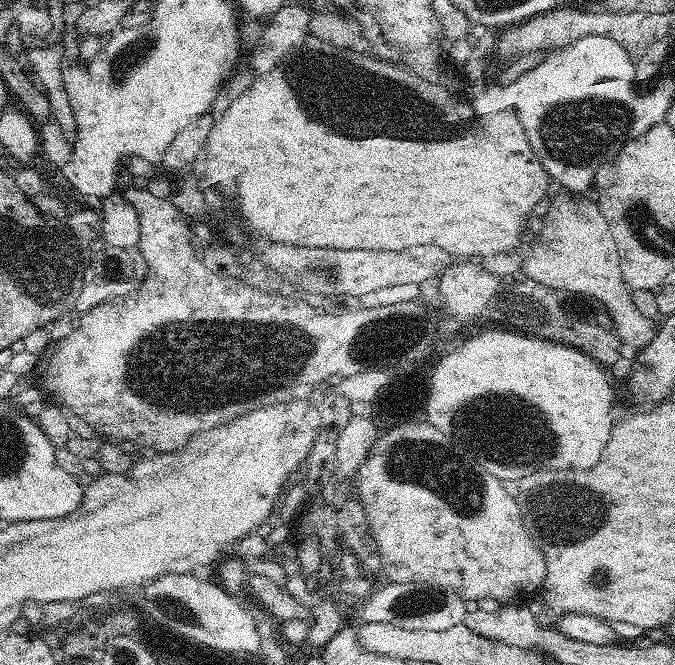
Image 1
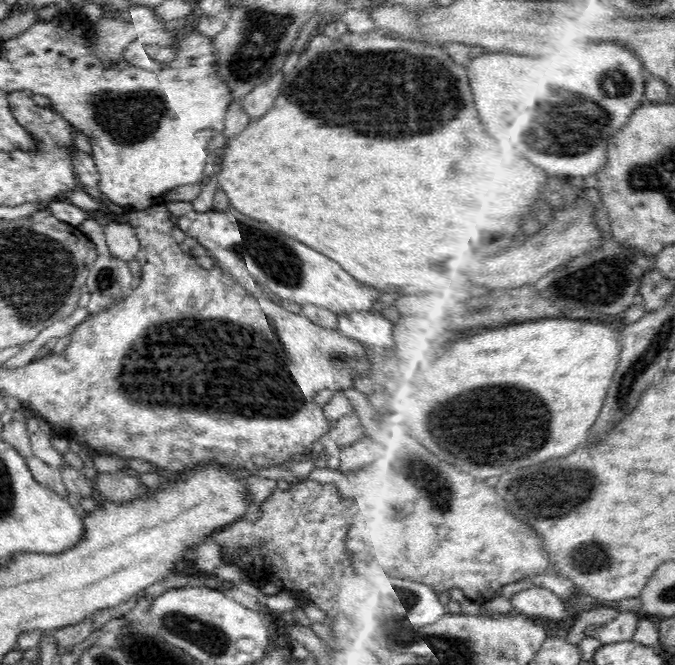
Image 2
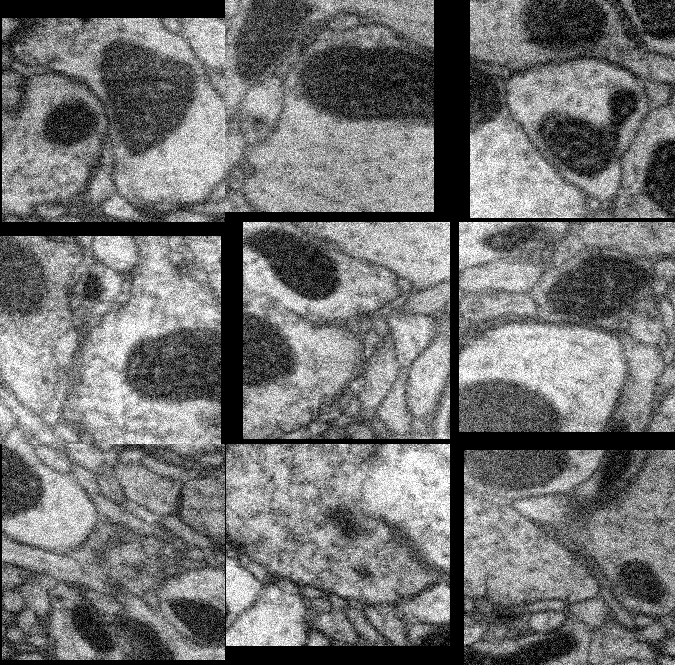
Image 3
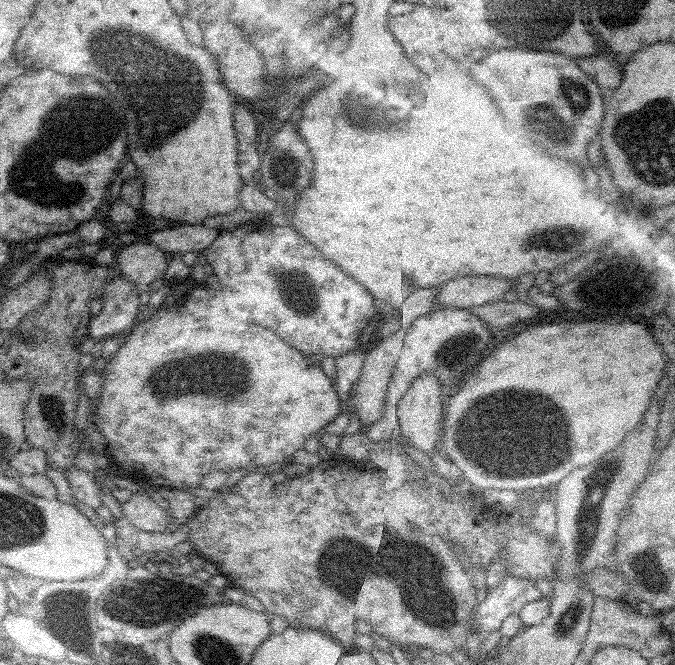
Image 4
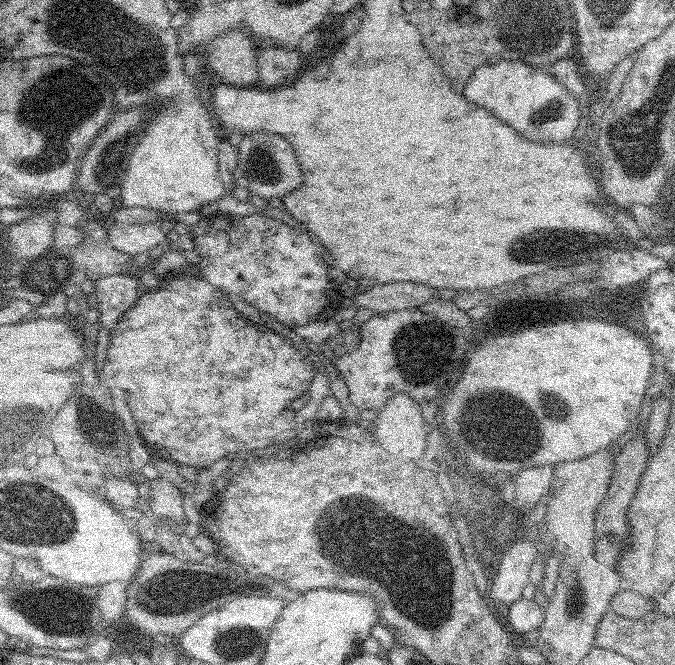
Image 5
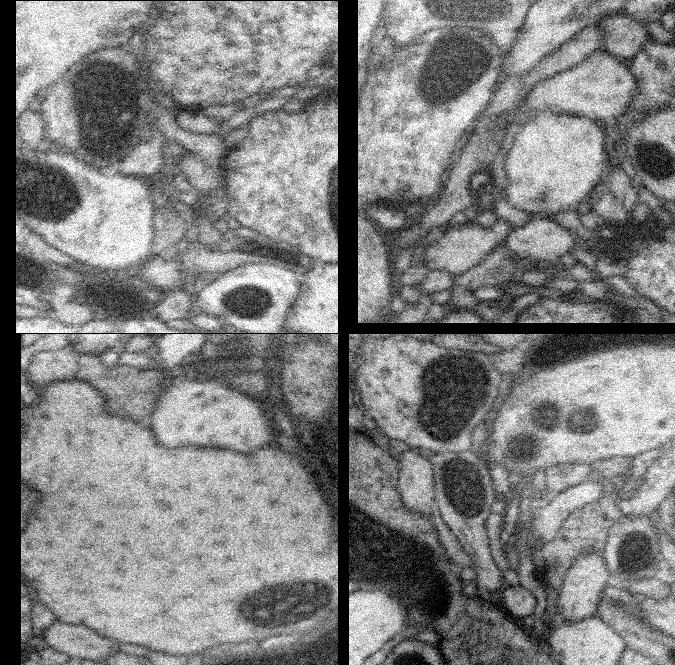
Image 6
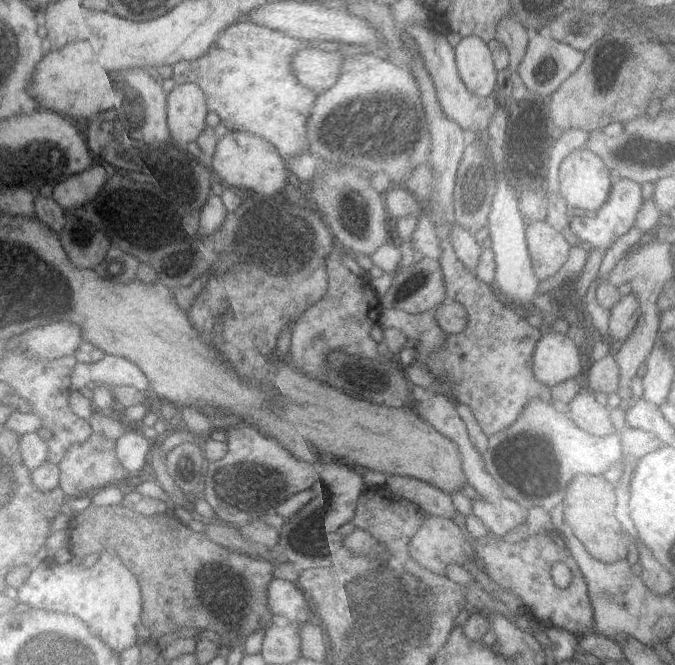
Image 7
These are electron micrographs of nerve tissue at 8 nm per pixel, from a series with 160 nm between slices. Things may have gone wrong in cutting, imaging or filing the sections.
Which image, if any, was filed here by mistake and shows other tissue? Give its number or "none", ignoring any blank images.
7

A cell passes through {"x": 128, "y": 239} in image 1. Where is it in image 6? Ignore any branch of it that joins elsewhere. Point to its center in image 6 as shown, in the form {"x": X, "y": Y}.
{"x": 543, "y": 240}

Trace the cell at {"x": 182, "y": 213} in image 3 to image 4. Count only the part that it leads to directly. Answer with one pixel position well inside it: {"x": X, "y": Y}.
{"x": 183, "y": 238}

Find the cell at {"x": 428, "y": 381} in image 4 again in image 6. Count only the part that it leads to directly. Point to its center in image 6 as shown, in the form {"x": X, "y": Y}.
{"x": 417, "y": 490}

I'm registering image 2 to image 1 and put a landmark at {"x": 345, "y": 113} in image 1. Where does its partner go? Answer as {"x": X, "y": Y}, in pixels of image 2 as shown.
{"x": 344, "y": 112}

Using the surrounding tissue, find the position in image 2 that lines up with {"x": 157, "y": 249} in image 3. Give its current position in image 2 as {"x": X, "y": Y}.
{"x": 164, "y": 240}

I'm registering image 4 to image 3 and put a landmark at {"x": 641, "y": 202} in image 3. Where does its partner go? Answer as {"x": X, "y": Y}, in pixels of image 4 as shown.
{"x": 616, "y": 184}

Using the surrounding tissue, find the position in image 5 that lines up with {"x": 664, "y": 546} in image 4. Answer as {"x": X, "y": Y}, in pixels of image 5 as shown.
{"x": 635, "y": 549}

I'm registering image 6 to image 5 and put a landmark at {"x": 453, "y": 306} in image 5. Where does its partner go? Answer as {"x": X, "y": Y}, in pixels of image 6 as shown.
{"x": 158, "y": 661}

